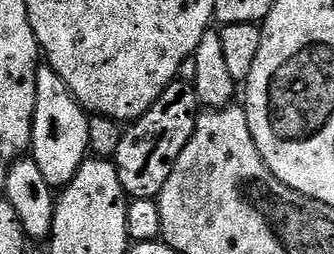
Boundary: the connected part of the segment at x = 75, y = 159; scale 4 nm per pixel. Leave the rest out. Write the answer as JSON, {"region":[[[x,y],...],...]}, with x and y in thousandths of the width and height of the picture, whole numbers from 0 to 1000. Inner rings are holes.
{"region":[[[135,252],[117,256],[108,299],[108,441],[90,567],[102,642],[120,661],[132,709],[165,740],[201,732],[272,602],[260,437],[222,390],[204,331],[192,331],[174,287]]]}

